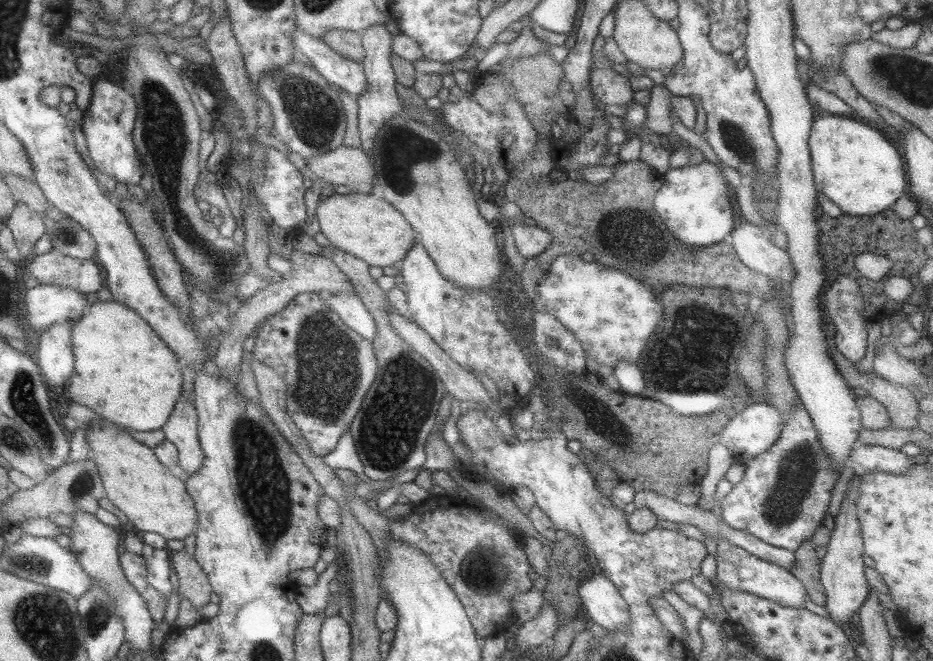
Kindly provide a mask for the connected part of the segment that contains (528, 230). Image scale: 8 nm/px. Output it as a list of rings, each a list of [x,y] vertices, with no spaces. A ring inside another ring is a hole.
[[[521,223],[514,224],[512,235],[518,251],[522,257],[532,259],[542,255],[552,244],[552,233],[537,226],[527,226]]]

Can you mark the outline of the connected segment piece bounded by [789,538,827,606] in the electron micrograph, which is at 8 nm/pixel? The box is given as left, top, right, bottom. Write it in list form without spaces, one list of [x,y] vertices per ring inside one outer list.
[[[812,539],[803,540],[803,543],[794,551],[796,564],[789,571],[803,582],[808,593],[808,600],[820,606],[825,606],[827,596],[821,581],[821,559],[816,555],[816,546]]]

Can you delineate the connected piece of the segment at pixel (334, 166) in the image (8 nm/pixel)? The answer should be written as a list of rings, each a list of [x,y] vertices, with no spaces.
[[[342,145],[323,155],[305,159],[305,163],[326,183],[349,186],[356,193],[372,192],[375,168],[361,148]]]

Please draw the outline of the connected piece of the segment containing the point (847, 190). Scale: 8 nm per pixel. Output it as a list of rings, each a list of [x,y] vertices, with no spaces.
[[[829,115],[816,117],[809,136],[811,163],[818,193],[834,202],[844,214],[864,216],[864,214],[878,214],[891,209],[898,198],[904,196],[906,190],[906,170],[899,149],[886,139],[882,130],[857,120],[852,116]]]

